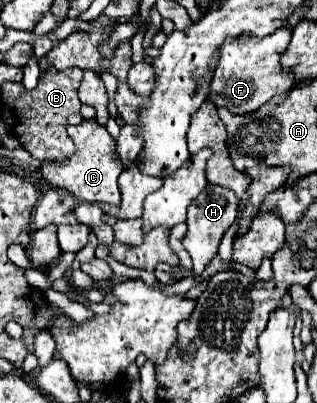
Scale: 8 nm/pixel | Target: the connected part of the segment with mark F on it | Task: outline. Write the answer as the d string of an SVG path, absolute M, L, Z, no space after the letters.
M286 28L276 30L274 34L258 40L258 38L242 38L242 40L226 40L226 44L220 46L220 56L218 56L218 66L214 70L214 78L212 78L212 92L208 94L208 100L214 102L218 108L224 106L234 114L250 114L256 112L260 106L264 106L266 102L270 102L274 96L284 96L292 90L294 82L290 80L290 76L286 76L286 72L282 72L282 68L278 68L280 64L280 54L286 50L286 46L290 44L290 36L292 32L286 32Z

